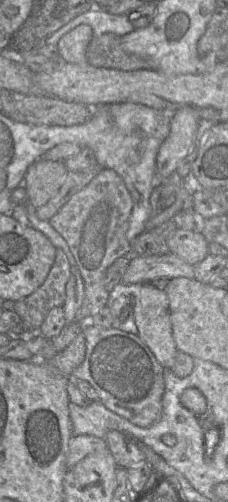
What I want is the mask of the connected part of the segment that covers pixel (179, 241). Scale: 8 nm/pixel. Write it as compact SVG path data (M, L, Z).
M177 228L168 239L168 249L190 265L196 265L209 253L208 243L198 230Z

